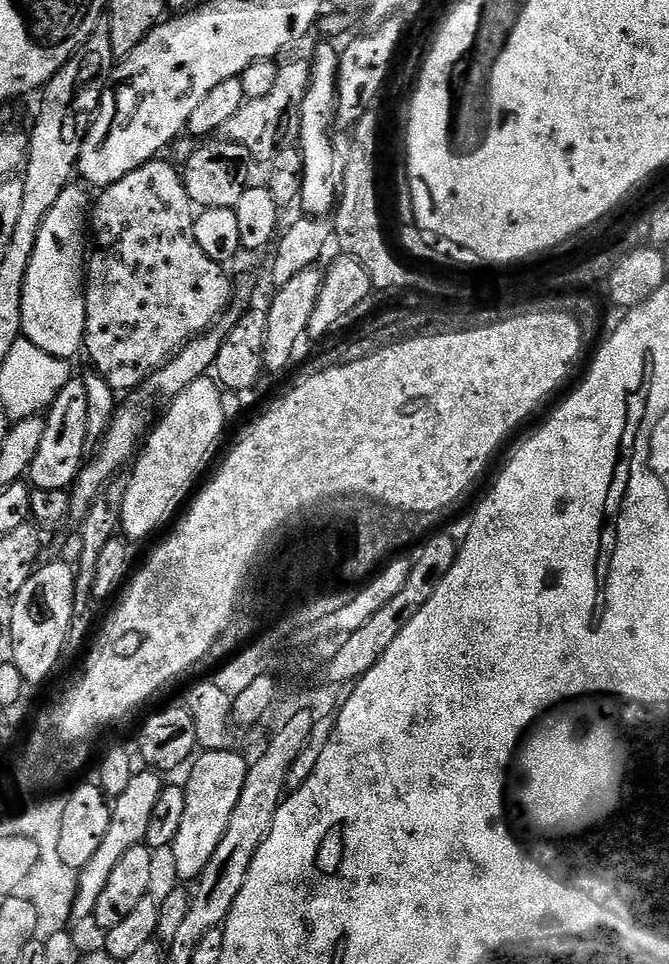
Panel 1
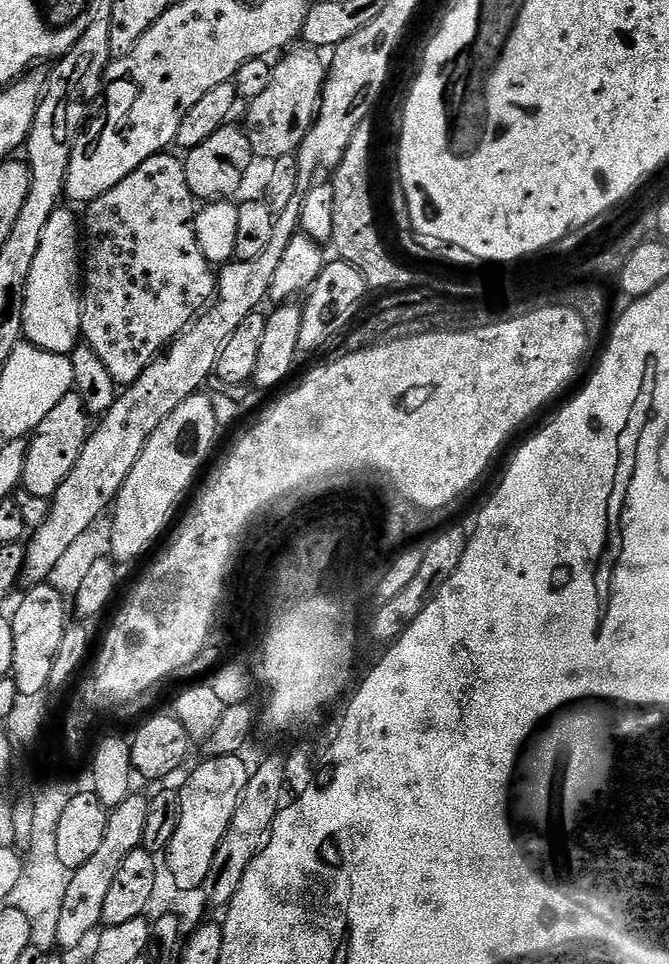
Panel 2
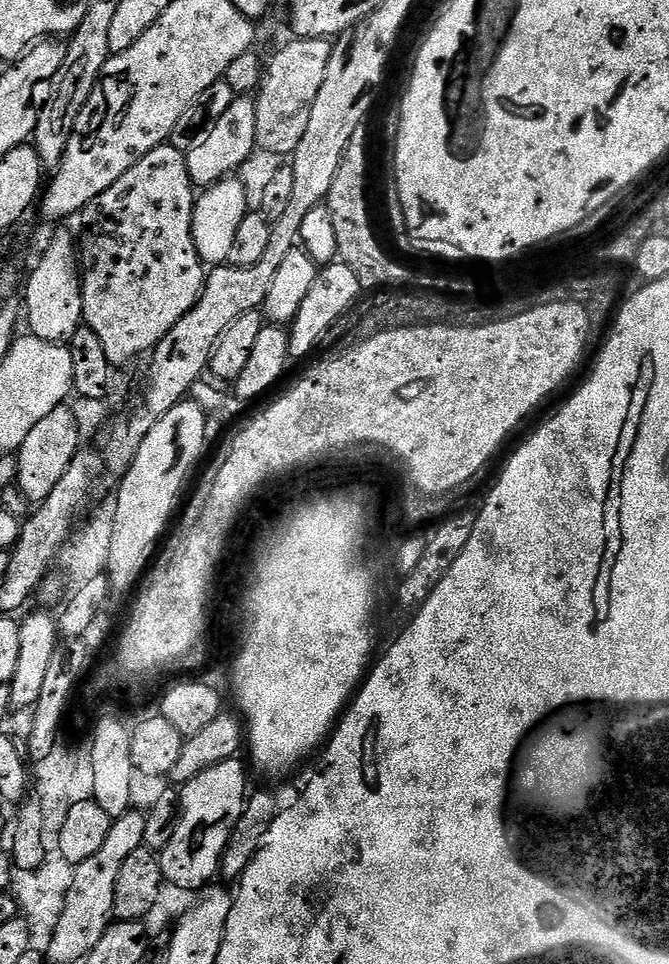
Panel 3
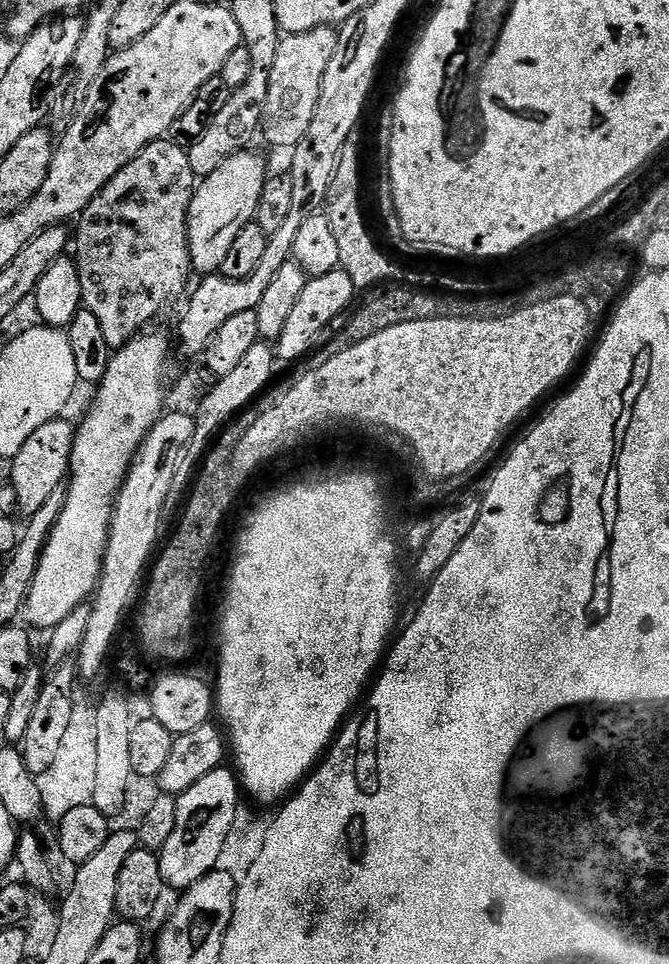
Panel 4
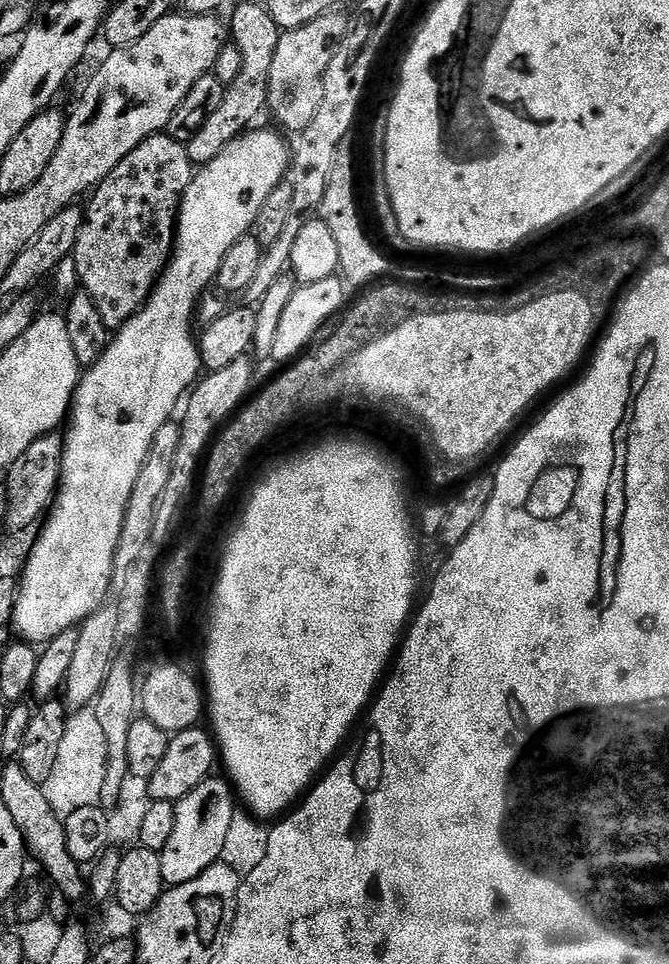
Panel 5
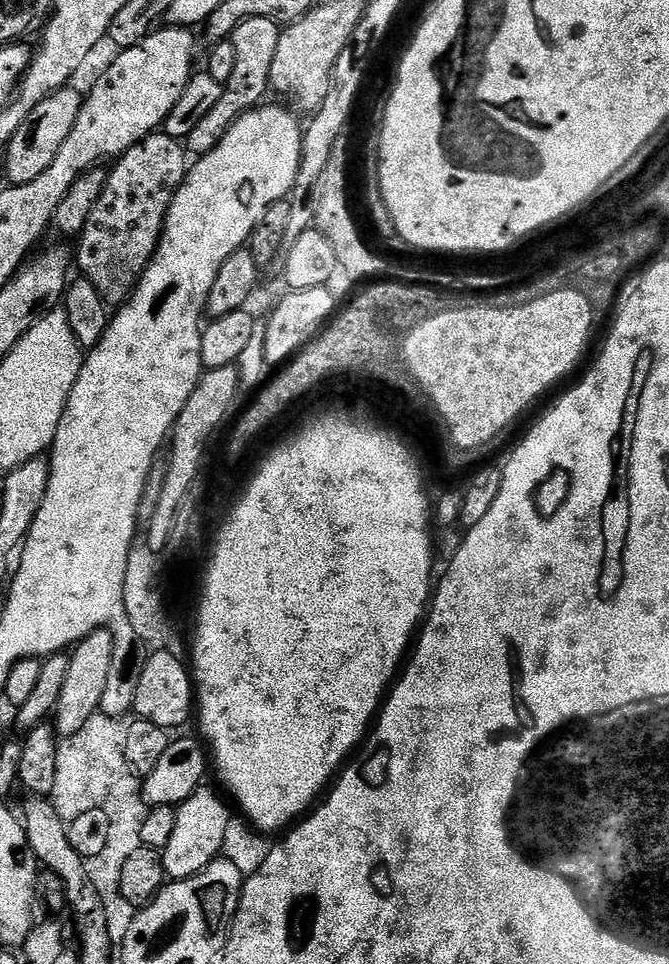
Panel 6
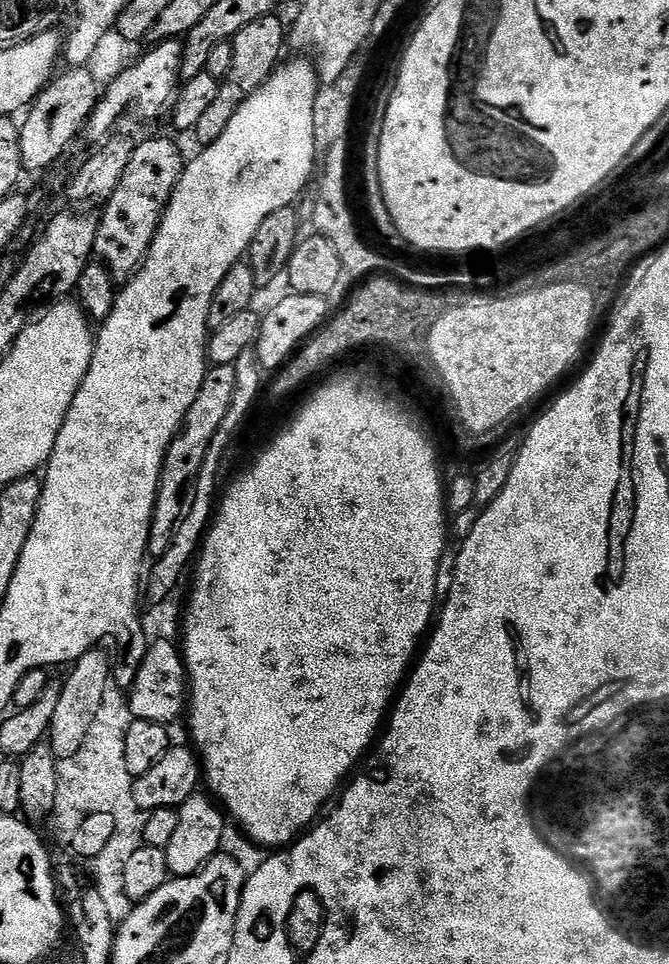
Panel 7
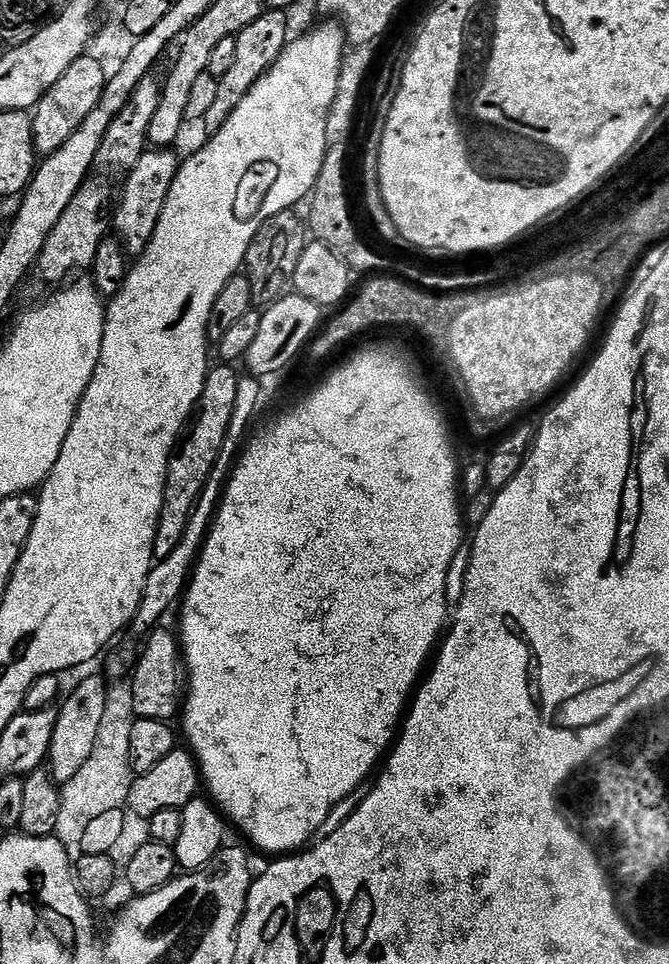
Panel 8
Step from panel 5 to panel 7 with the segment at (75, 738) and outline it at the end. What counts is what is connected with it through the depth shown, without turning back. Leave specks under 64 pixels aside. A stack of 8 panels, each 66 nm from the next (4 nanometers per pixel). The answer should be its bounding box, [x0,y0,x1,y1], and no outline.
[52,682,134,834]

